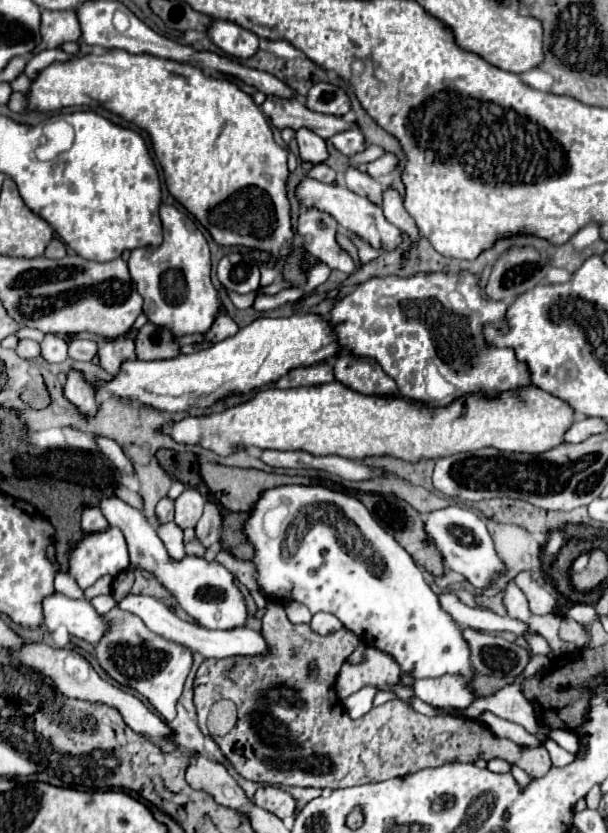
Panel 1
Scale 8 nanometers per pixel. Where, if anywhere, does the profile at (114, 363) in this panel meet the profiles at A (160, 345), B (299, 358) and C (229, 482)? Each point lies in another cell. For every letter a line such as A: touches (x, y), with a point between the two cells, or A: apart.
A: touches (135, 350)
B: touches (122, 364)
C: apart

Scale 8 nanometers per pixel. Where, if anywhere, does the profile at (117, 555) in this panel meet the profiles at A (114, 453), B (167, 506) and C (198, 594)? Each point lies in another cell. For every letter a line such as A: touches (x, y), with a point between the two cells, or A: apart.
A: apart
B: apart
C: touches (125, 541)

